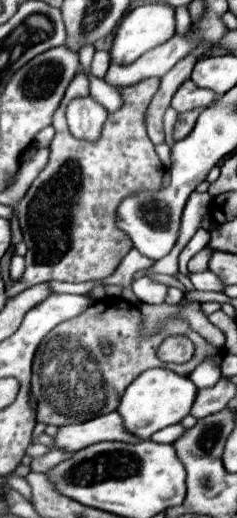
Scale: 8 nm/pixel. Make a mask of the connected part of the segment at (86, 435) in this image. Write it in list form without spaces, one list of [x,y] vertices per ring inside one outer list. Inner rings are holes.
[[[110,412],[104,416],[98,416],[88,422],[80,424],[68,424],[58,428],[54,436],[54,448],[60,448],[64,452],[76,452],[90,444],[104,442],[104,440],[120,440],[120,442],[136,442],[132,434],[128,434],[122,426],[122,418],[118,412]]]

